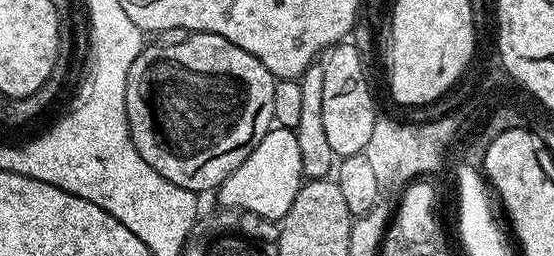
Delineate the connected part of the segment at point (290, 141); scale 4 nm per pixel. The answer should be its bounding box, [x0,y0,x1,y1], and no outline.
[217,127,304,222]

